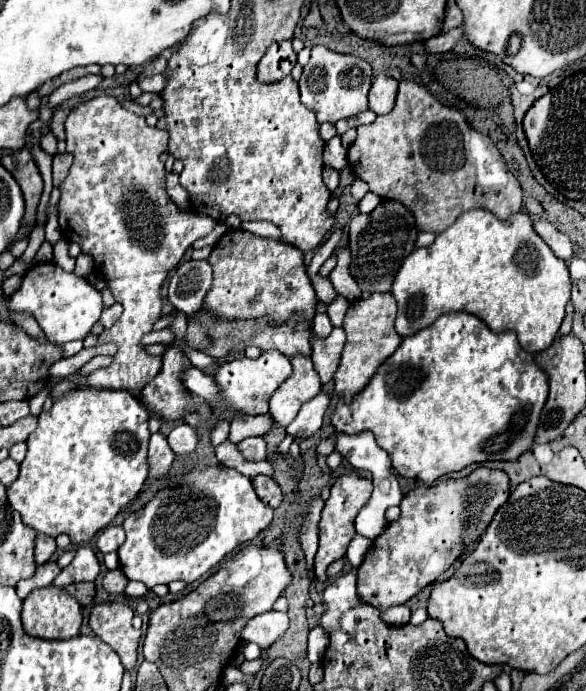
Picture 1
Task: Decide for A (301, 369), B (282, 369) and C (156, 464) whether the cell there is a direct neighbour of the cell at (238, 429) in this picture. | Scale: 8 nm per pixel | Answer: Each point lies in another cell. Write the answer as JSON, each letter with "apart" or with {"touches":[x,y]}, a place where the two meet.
{"A":{"touches":[272,417]},"B":{"touches":[256,415]},"C":"apart"}

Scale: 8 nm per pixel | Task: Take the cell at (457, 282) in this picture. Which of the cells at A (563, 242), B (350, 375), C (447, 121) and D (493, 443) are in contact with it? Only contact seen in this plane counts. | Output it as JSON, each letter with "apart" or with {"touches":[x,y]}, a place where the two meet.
{"A":{"touches":[546,244]},"B":{"touches":[396,316]},"C":{"touches":[484,209]},"D":{"touches":[482,321]}}

